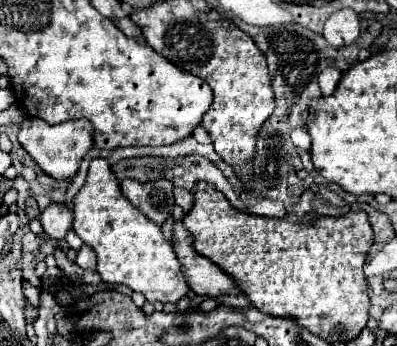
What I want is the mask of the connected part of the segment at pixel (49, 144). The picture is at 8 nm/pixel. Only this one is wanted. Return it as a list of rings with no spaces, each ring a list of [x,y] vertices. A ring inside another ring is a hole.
[[[32,117],[22,121],[18,141],[44,173],[48,173],[54,179],[72,179],[76,169],[80,167],[82,157],[92,147],[92,123],[88,123],[86,119],[74,119],[74,121],[50,125],[42,119]]]

